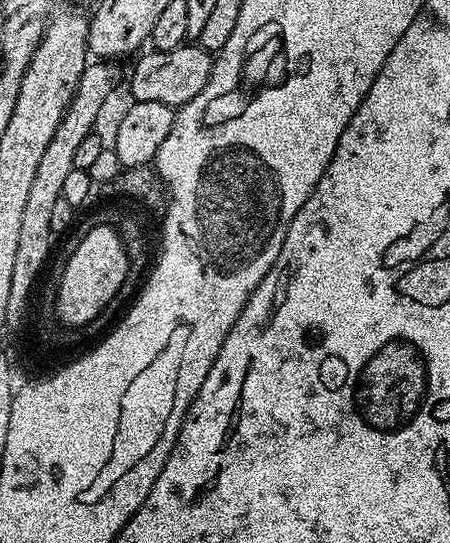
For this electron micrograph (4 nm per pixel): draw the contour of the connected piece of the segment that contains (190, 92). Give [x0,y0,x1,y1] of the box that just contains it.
[130,43,214,107]

